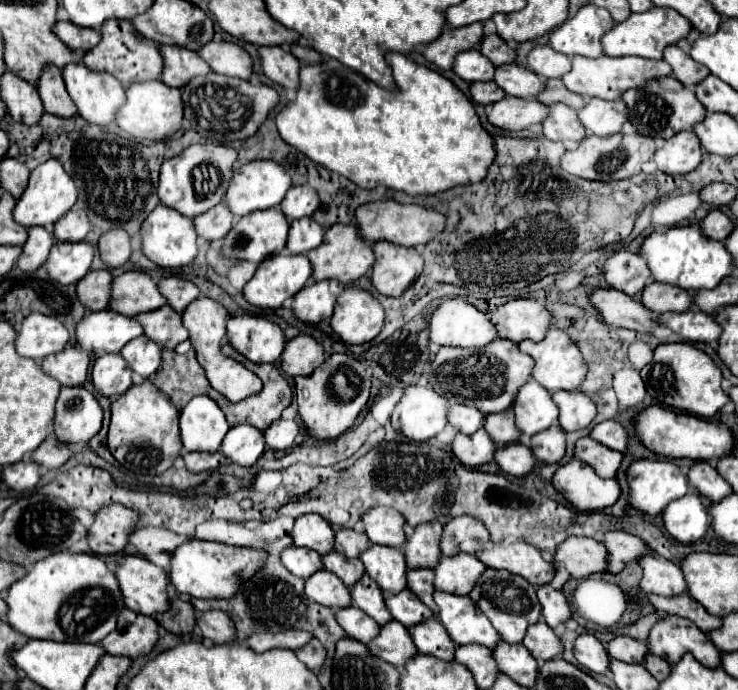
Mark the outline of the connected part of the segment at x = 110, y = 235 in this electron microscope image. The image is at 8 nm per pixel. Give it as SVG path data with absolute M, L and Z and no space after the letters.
M109 230L99 238L99 258L109 268L123 266L131 256L131 238L125 230Z

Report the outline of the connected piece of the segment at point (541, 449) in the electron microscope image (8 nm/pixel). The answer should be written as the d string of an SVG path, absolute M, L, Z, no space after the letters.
M551 426L531 438L531 452L535 460L543 464L559 462L565 454L565 432L559 426Z

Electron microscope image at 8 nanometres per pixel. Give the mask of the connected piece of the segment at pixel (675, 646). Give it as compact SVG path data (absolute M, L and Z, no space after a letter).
M665 618L657 622L649 634L649 648L655 656L665 658L669 664L679 662L683 654L691 652L703 666L721 666L721 652L709 642L707 632L699 630L691 620L685 618Z

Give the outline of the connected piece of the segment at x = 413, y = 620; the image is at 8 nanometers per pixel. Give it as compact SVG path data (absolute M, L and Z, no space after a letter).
M405 588L399 594L389 594L385 598L385 604L393 618L403 626L415 626L419 622L425 622L427 618L433 618L431 608L423 606L423 602L419 602L419 598L415 598L415 594L411 594L409 588Z

